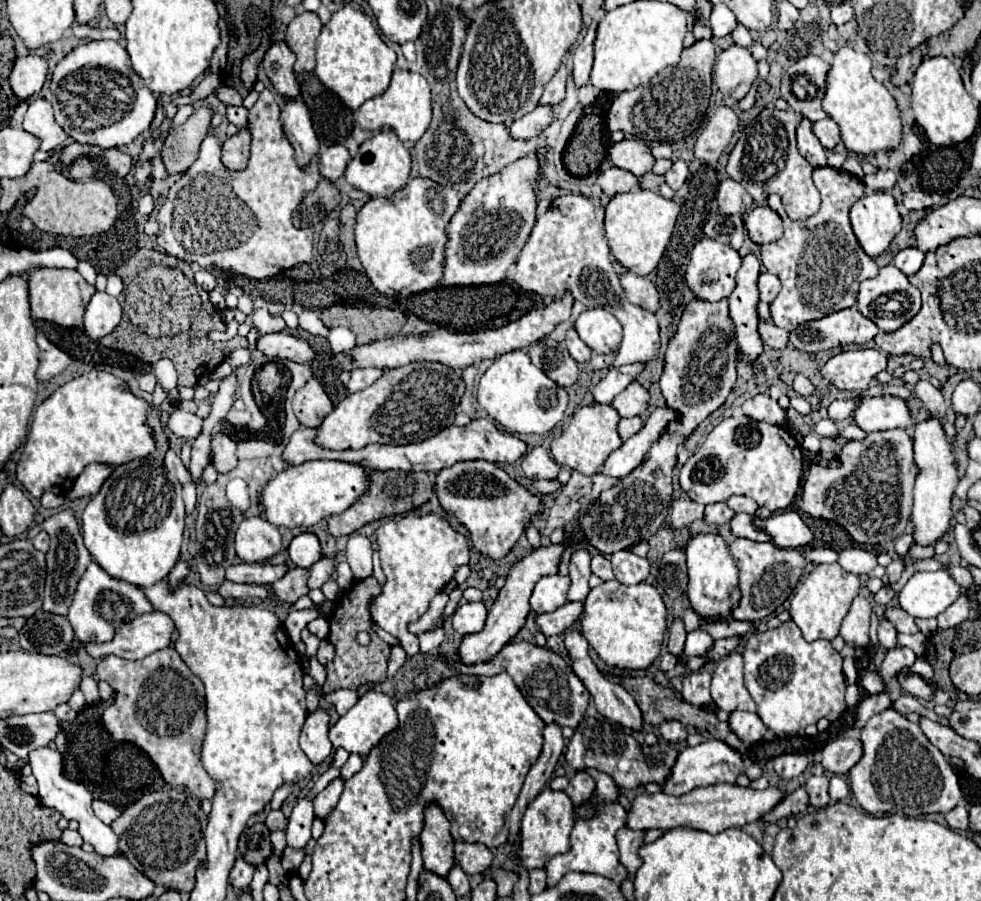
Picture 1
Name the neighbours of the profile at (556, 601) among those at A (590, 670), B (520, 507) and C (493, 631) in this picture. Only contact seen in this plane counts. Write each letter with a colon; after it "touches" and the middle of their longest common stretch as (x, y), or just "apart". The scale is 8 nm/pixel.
A: apart
B: apart
C: touches (534, 586)

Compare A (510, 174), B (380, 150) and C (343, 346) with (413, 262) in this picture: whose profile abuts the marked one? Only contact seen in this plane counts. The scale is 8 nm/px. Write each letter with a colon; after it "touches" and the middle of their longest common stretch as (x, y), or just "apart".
A: touches (446, 240)
B: touches (392, 192)
C: apart

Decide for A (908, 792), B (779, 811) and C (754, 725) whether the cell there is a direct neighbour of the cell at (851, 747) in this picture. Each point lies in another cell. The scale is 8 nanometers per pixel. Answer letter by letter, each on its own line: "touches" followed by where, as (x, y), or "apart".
A: touches (859, 759)
B: apart
C: apart

